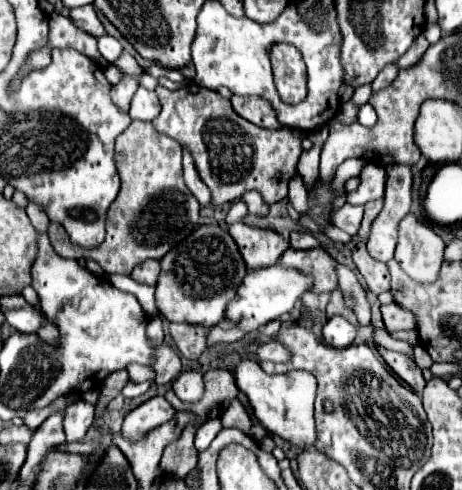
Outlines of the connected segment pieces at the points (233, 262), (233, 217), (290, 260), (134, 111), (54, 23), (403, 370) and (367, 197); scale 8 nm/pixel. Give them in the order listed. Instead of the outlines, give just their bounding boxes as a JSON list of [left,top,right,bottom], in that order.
[[156,224,246,328],[225,200,248,225],[280,248,338,294],[130,86,160,120],[48,14,110,68],[378,346,426,394],[346,164,386,206]]

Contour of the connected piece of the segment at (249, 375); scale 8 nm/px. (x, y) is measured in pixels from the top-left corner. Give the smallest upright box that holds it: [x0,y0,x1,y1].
[234,360,316,450]

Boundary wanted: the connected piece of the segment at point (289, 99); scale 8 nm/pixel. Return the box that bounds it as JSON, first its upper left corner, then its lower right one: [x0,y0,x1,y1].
[270,44,307,104]

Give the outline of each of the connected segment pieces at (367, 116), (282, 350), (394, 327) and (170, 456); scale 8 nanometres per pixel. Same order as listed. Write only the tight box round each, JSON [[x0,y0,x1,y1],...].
[[358,104,376,126],[256,340,292,362],[382,304,416,334],[160,426,196,474]]

